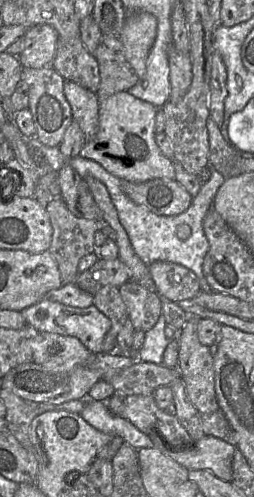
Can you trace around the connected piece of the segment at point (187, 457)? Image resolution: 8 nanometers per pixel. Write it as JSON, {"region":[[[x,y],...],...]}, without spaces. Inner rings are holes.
{"region":[[[156,431],[149,433],[148,436],[162,449],[164,455],[186,467],[188,470],[208,470],[221,480],[232,480],[232,462],[234,452],[237,449],[235,446],[211,435],[205,435],[200,440],[194,442],[194,445],[188,450],[172,449]]]}

